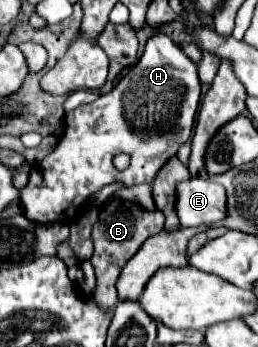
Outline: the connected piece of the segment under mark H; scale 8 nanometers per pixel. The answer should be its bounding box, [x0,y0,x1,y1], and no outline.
[21,31,201,225]

